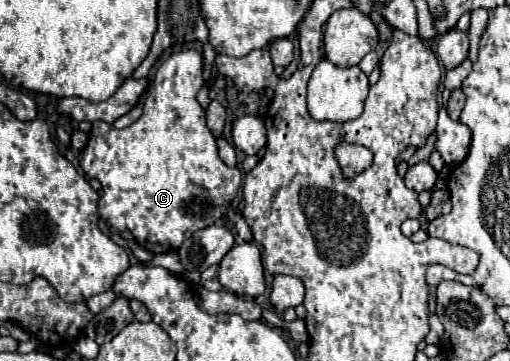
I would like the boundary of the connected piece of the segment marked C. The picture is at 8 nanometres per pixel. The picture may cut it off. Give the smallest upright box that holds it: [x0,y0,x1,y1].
[81,50,241,254]

